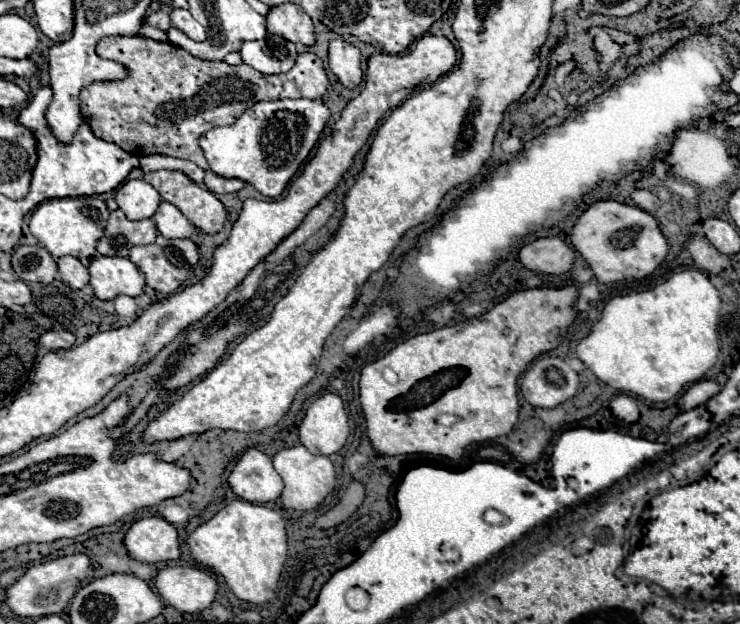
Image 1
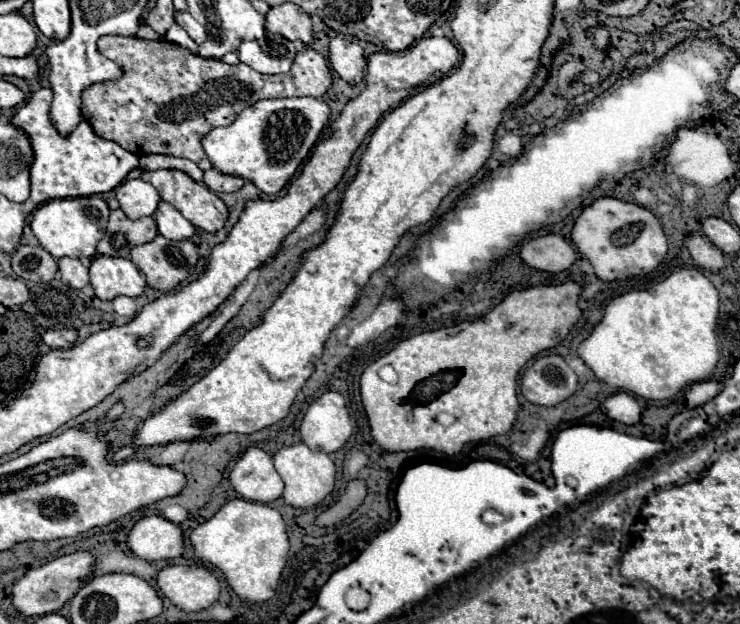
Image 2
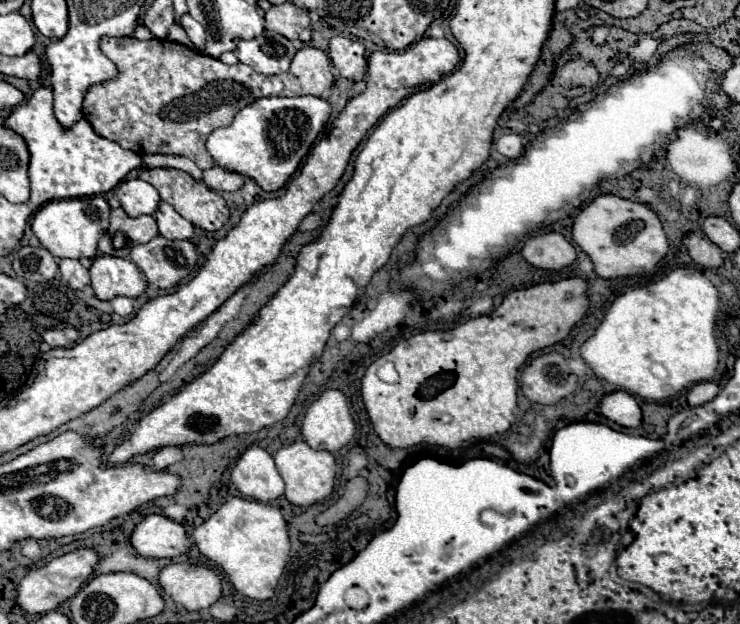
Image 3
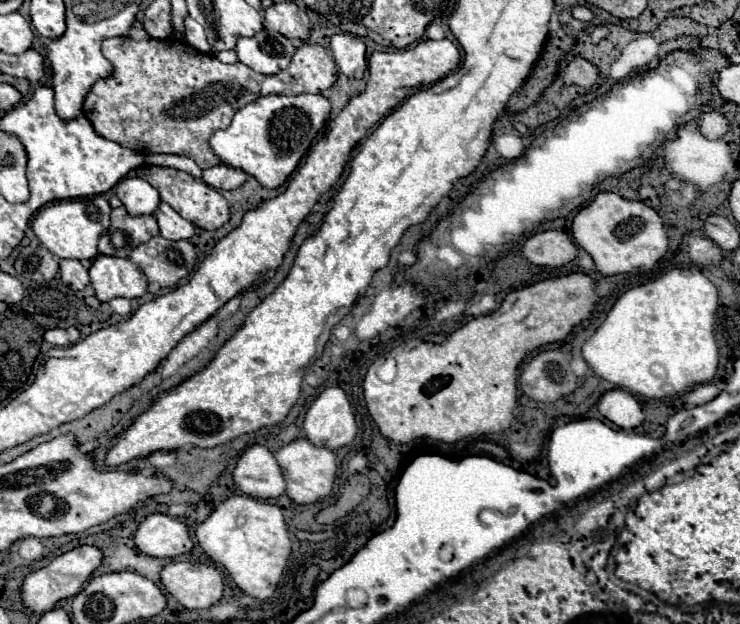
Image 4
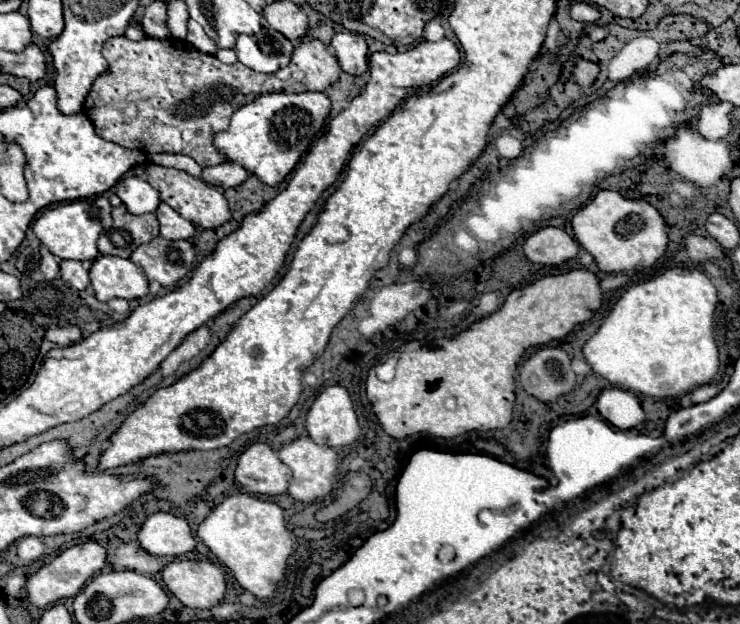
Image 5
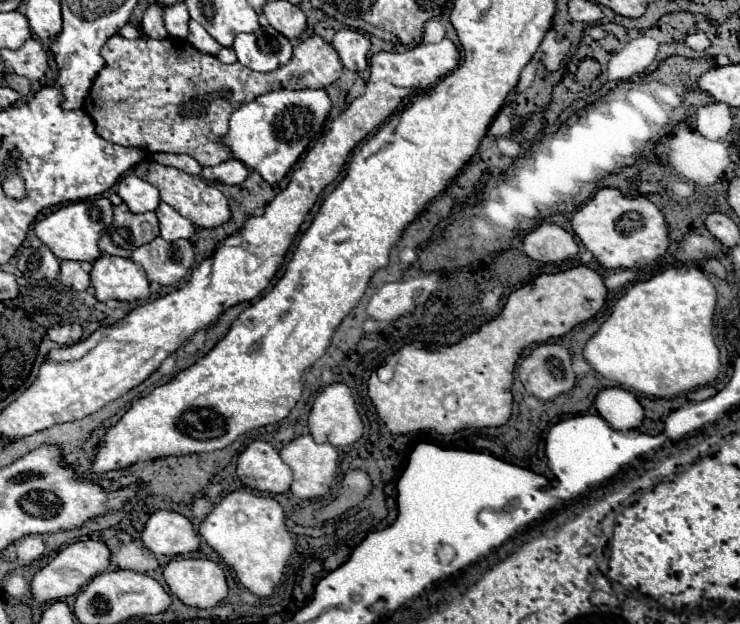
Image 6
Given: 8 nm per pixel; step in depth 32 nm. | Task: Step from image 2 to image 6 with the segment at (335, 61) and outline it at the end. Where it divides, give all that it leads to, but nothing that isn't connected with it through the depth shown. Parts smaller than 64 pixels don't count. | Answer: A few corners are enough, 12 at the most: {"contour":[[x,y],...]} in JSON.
{"contour":[[354,28],[334,34],[348,70],[362,72],[368,66],[370,38]]}

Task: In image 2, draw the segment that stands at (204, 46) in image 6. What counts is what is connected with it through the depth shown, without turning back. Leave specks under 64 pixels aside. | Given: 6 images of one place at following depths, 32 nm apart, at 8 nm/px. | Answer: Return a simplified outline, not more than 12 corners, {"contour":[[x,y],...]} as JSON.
{"contour":[[178,12],[176,22],[188,36],[202,44],[206,30],[188,12]]}

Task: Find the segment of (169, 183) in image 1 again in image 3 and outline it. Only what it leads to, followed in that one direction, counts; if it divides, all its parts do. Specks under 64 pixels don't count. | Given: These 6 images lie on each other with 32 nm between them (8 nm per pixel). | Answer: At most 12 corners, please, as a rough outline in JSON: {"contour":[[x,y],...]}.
{"contour":[[140,168],[138,176],[194,226],[214,232],[226,200],[182,170]]}

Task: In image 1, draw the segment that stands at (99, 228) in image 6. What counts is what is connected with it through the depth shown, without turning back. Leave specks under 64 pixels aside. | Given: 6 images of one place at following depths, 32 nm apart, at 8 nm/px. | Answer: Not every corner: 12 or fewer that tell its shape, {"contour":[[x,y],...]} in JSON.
{"contour":[[98,196],[54,198],[30,232],[54,258],[92,258],[108,220]]}

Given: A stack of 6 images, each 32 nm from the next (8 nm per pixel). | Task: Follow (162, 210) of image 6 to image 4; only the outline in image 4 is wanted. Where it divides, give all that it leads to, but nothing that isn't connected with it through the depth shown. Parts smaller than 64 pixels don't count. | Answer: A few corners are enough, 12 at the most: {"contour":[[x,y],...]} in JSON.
{"contour":[[166,202],[154,216],[160,236],[166,240],[188,240],[194,224],[184,220]]}

